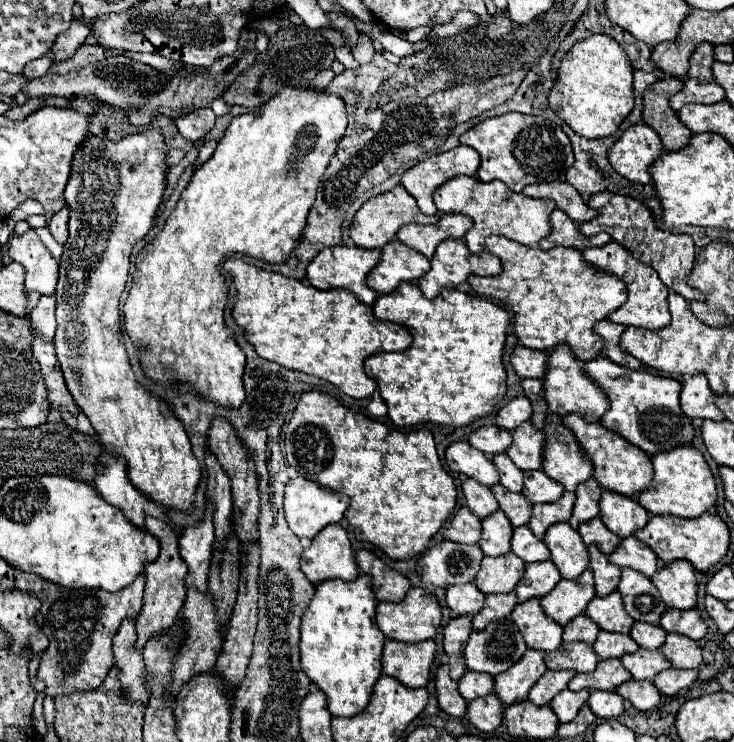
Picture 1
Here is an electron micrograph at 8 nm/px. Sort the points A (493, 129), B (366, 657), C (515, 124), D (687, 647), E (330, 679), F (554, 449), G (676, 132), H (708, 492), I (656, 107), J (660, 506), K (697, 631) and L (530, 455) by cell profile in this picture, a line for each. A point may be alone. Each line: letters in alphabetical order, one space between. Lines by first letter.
A C
B E
D
F
G I
H J
K
L

